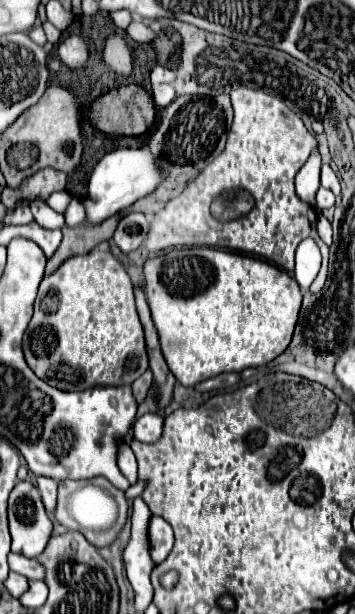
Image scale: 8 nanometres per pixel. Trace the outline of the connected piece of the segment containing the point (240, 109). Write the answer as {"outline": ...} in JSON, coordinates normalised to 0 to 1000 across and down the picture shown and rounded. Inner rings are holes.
{"outline":[[[676,140],[648,153],[659,173],[659,202],[642,218],[631,248],[563,280],[563,287],[530,300],[530,306],[479,326],[462,345],[428,355],[428,371],[411,391],[423,410],[451,410],[490,401],[603,401],[637,407],[670,407],[721,414],[806,443],[828,440],[828,407],[868,384],[890,391],[907,415],[901,446],[873,466],[879,477],[907,472],[924,450],[924,401],[890,378],[890,349],[879,336],[851,329],[828,309],[828,287],[868,261],[879,241],[890,241],[885,218],[856,199],[806,173],[789,160],[732,147]],[[670,309],[699,309],[721,332],[704,349],[654,358],[614,362],[592,352],[592,332],[620,319],[659,319]]]}

